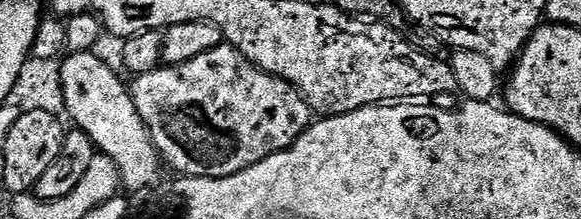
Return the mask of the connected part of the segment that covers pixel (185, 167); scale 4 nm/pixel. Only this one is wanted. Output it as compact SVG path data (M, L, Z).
M222 44L217 46L211 52L203 52L203 56L195 56L195 60L191 60L187 64L179 64L178 66L162 65L160 70L155 72L147 72L146 74L138 74L132 79L131 93L133 103L139 112L139 116L143 120L143 124L147 128L147 132L151 136L153 146L157 149L157 153L164 165L169 166L173 170L178 170L181 174L186 174L186 179L210 179L222 178L223 176L235 176L239 172L243 172L247 168L251 168L255 164L259 164L263 160L267 160L267 156L283 152L291 144L295 144L295 140L299 140L299 136L303 131L308 130L314 121L315 115L310 110L307 103L303 100L303 96L289 82L284 82L281 78L271 76L267 72L263 72L258 66L248 62L243 55L238 52L234 46Z

